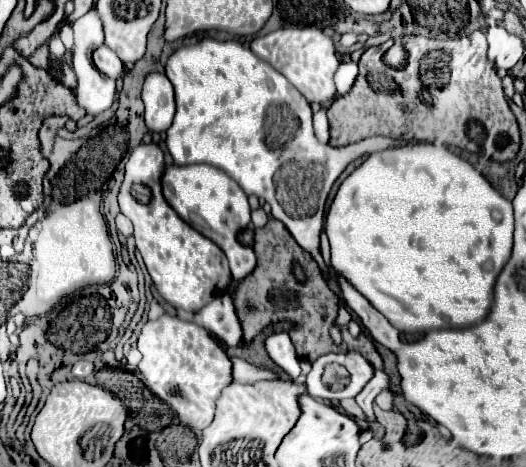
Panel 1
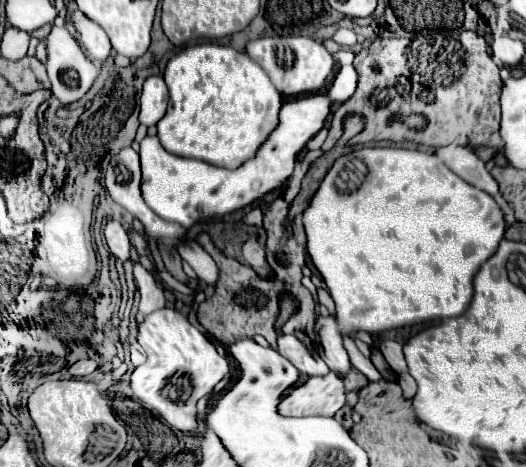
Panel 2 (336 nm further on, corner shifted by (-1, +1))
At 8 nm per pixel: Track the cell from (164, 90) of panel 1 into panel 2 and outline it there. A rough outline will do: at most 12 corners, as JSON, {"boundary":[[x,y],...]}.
{"boundary":[[148,77],[140,97],[140,123],[156,125],[168,107],[162,77]]}

